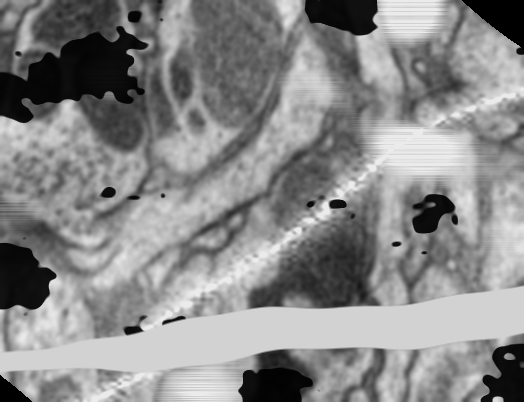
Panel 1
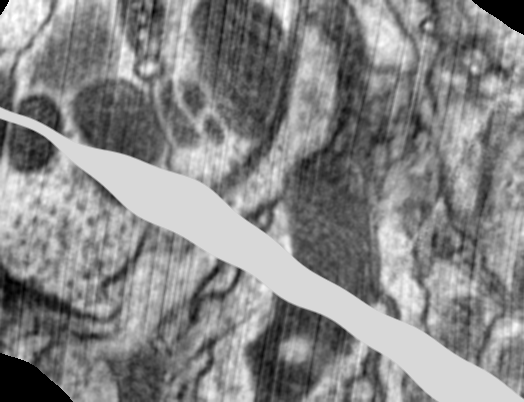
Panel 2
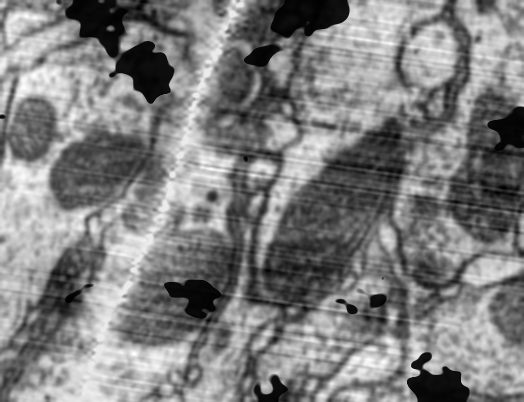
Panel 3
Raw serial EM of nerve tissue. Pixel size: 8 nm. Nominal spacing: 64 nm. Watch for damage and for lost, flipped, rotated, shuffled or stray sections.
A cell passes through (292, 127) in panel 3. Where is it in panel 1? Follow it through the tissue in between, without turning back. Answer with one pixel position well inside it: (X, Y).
(188, 279)

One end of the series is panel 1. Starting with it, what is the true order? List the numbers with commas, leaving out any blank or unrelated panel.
1, 2, 3

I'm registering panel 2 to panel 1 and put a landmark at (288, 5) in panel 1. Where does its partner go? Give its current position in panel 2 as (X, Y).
(286, 7)

